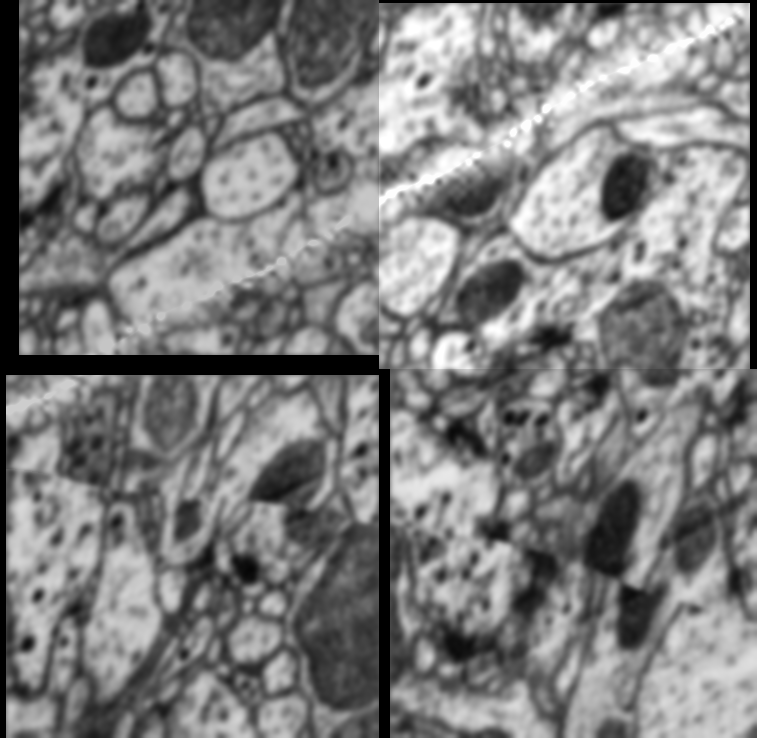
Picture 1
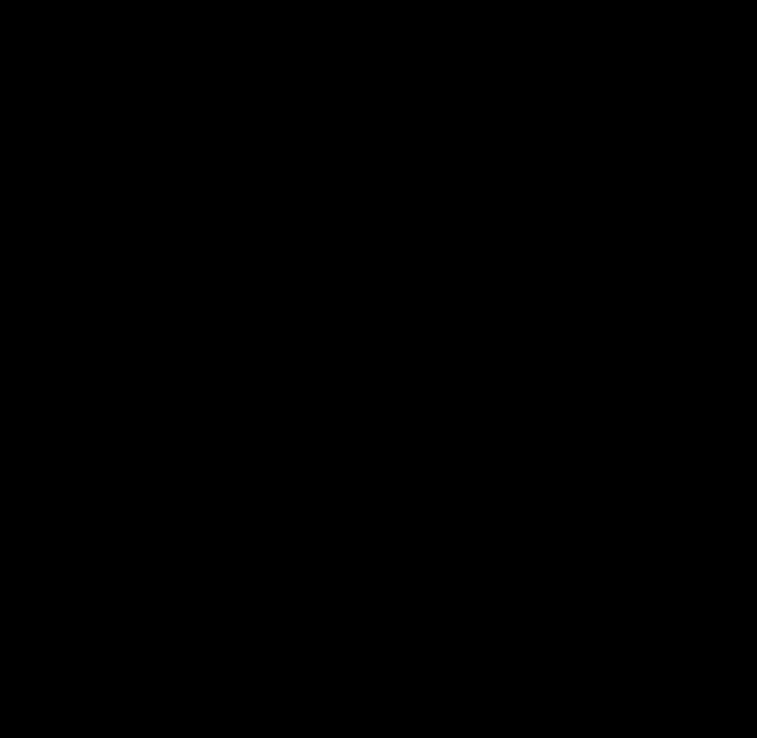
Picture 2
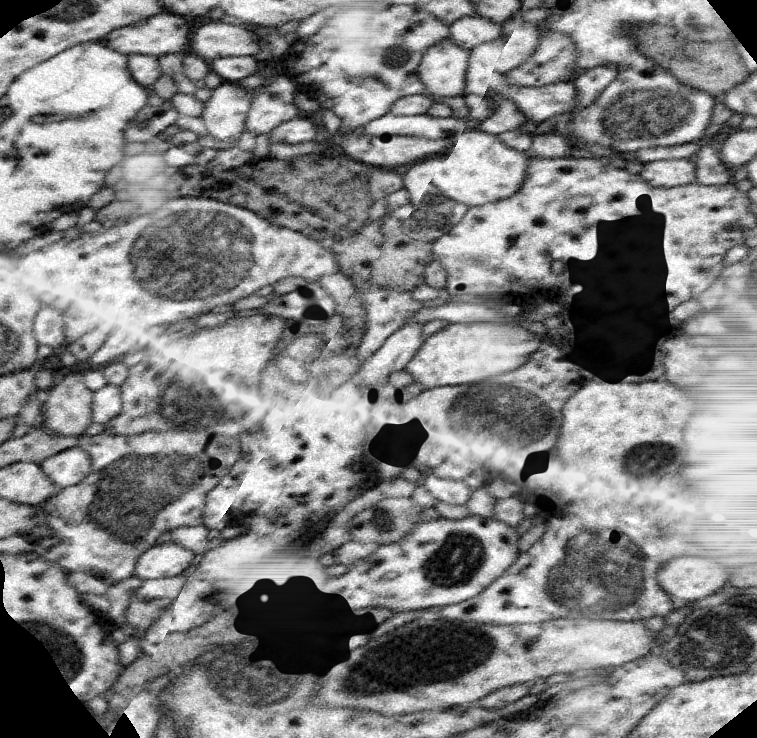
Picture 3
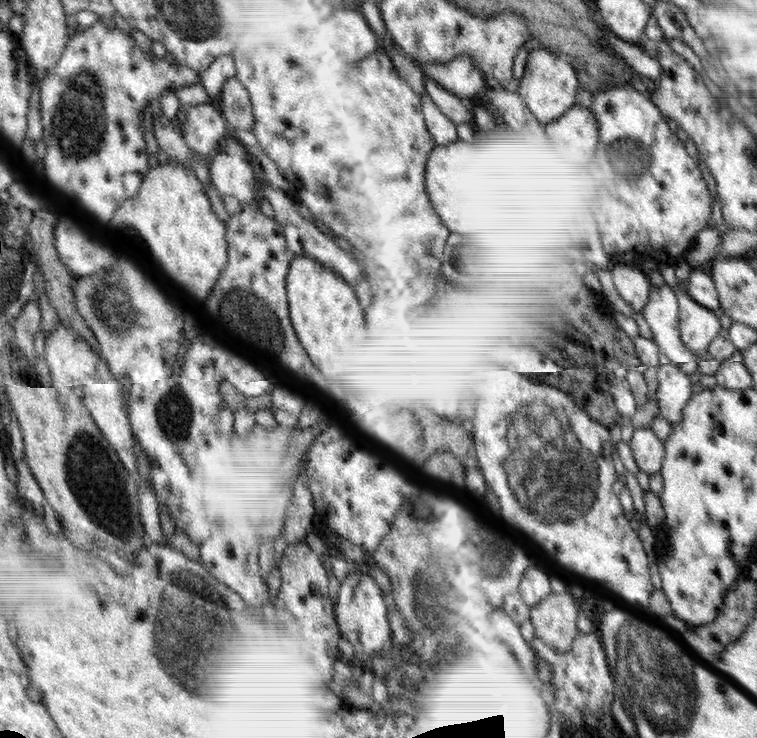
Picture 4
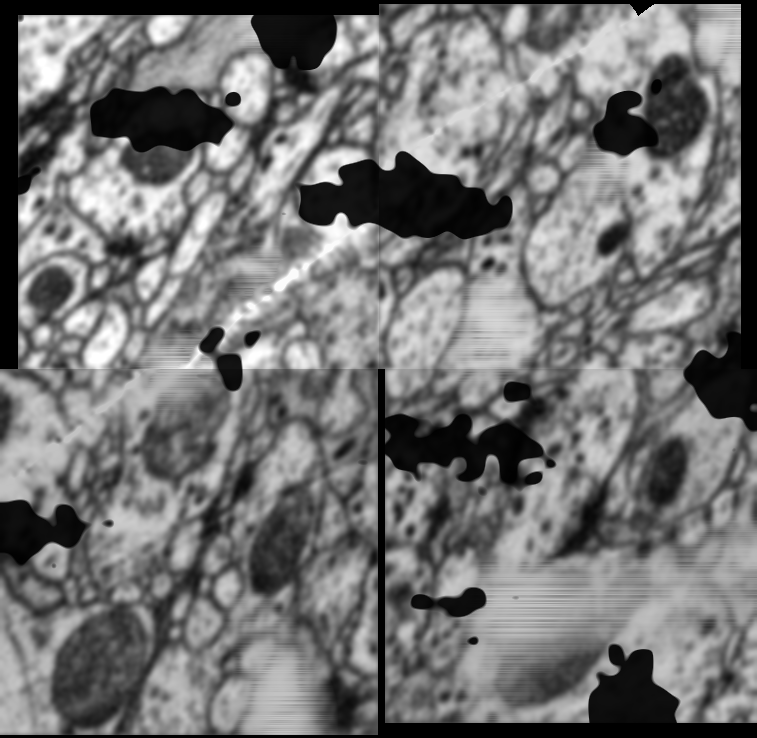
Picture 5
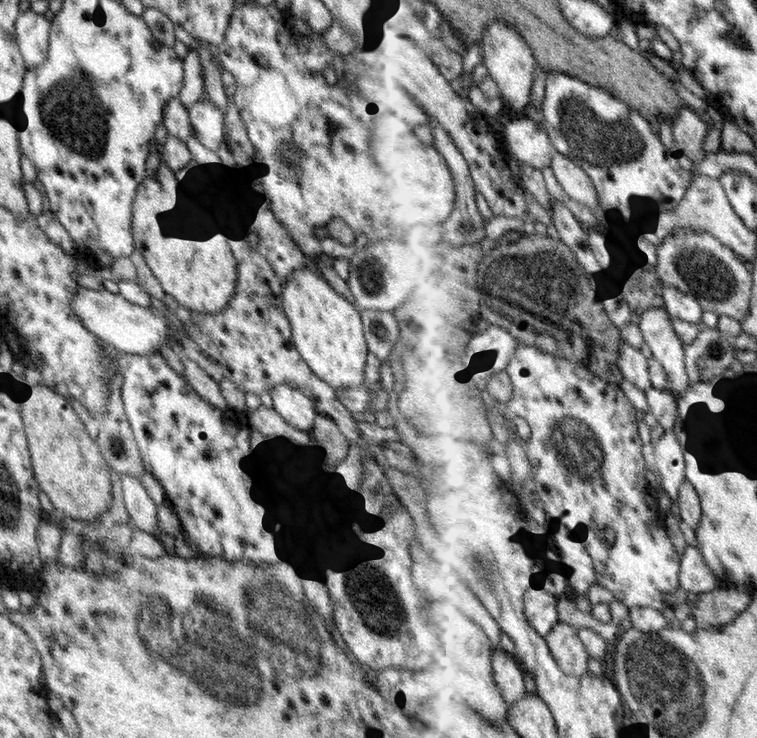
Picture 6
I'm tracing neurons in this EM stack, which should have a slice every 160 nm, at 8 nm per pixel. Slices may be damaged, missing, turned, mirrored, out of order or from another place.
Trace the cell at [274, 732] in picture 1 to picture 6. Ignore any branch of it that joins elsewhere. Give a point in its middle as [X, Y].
[527, 717]

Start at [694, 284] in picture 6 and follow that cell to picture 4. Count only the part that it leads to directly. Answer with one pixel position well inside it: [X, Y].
[745, 301]

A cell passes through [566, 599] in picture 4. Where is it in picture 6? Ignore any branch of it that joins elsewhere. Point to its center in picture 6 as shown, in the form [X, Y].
[562, 643]

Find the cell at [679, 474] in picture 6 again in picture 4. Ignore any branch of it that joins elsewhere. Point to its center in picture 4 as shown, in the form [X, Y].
[647, 448]

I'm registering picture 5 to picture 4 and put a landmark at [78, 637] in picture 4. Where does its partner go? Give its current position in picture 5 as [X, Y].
[674, 635]

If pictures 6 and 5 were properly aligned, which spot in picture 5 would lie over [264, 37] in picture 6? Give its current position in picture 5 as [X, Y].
[467, 58]

